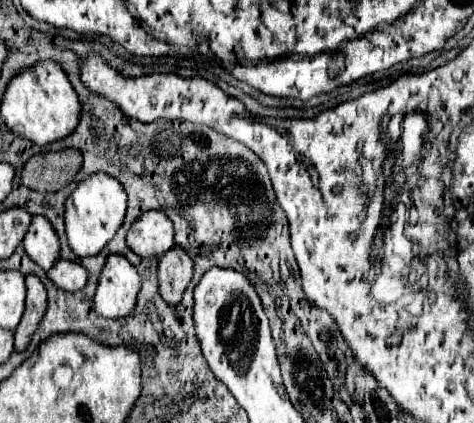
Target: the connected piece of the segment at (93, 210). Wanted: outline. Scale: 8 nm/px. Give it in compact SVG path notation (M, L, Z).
M94 173L88 179L80 181L74 193L66 199L64 207L64 223L66 223L66 237L70 249L78 257L96 255L102 251L102 247L116 235L118 227L122 225L124 213L126 213L126 193L122 185L106 173Z

